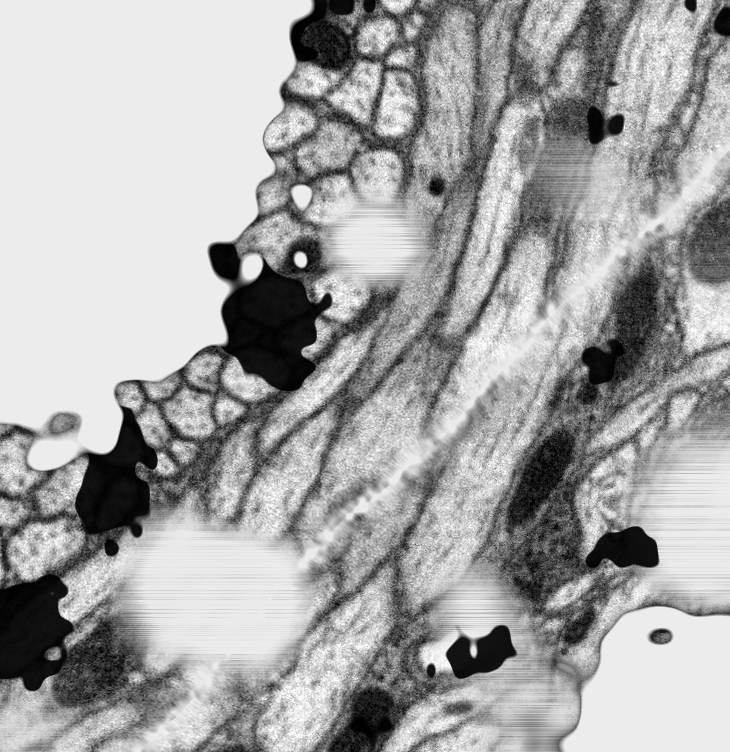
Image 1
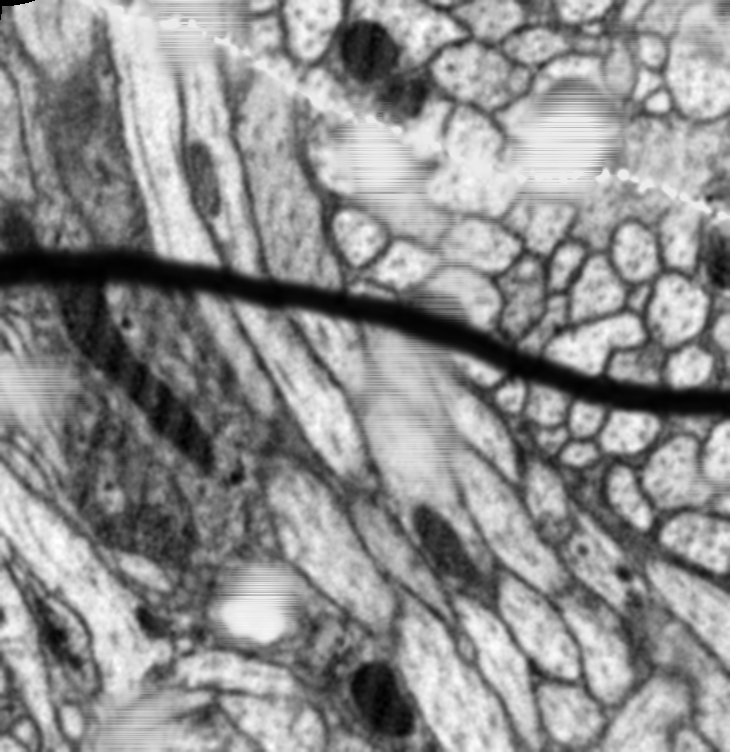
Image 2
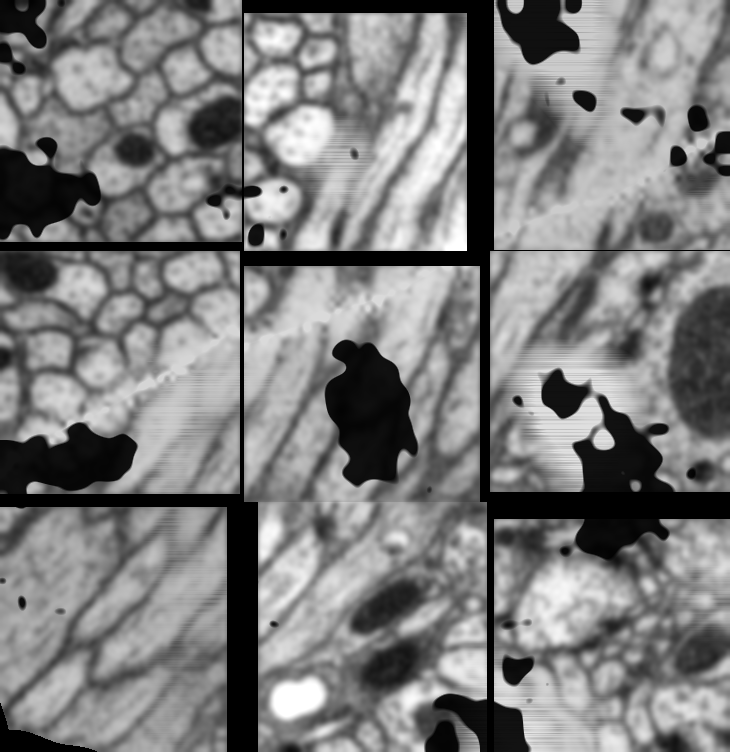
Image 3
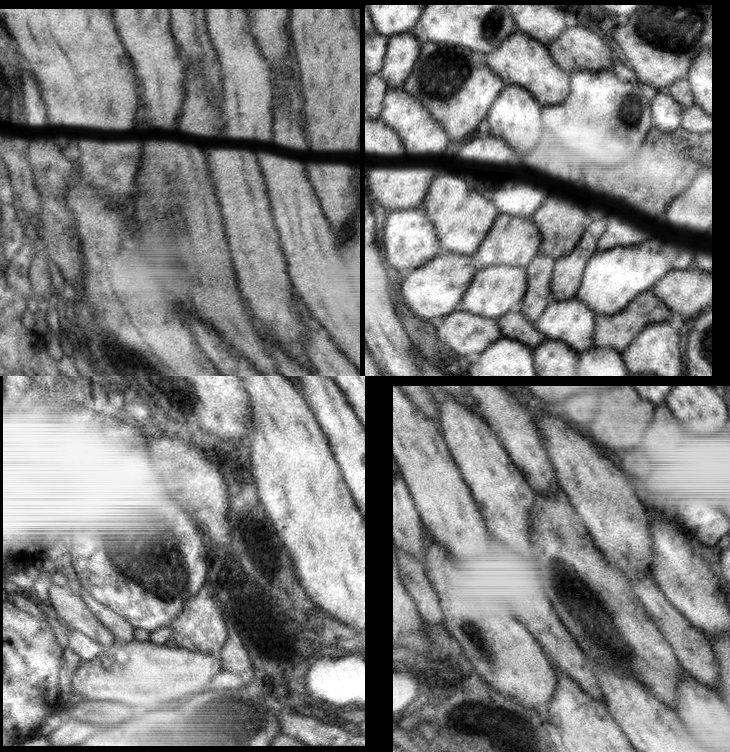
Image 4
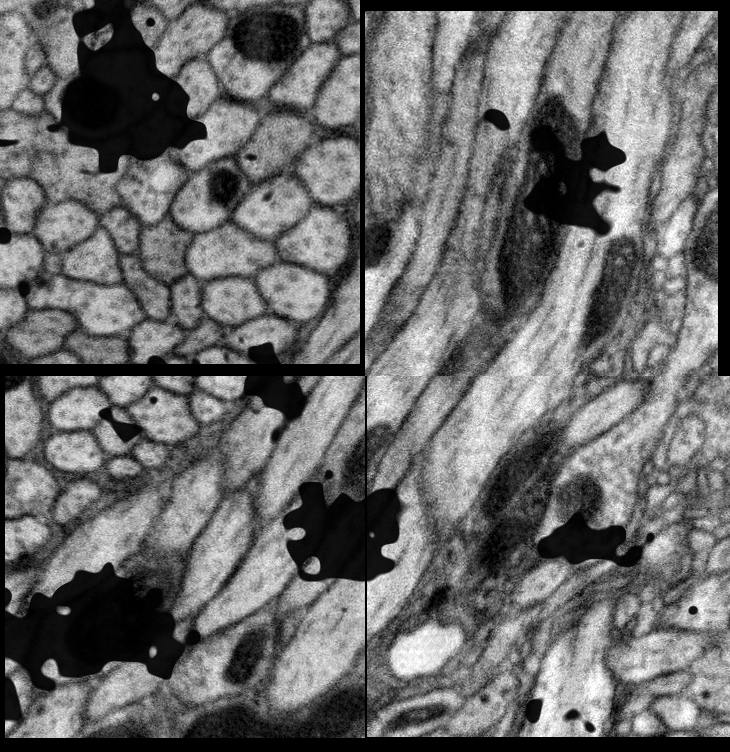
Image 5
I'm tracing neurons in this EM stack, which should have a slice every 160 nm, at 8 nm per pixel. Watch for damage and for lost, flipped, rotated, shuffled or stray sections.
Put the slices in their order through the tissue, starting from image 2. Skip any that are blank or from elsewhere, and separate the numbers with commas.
2, 1, 5, 4, 3

